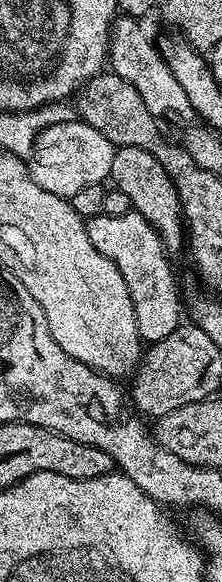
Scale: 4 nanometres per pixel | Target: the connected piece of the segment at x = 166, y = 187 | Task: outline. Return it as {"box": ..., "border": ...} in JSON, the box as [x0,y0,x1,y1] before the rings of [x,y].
{"box":[108,147,187,251],"border":[[[117,147],[114,148],[111,159],[111,171],[108,175],[112,188],[123,191],[127,199],[131,199],[133,212],[143,215],[147,223],[161,236],[161,241],[166,250],[174,251],[186,244],[187,230],[185,218],[181,216],[181,200],[175,191],[172,179],[163,171],[163,163],[155,159],[149,151],[143,151],[143,147]]]}

